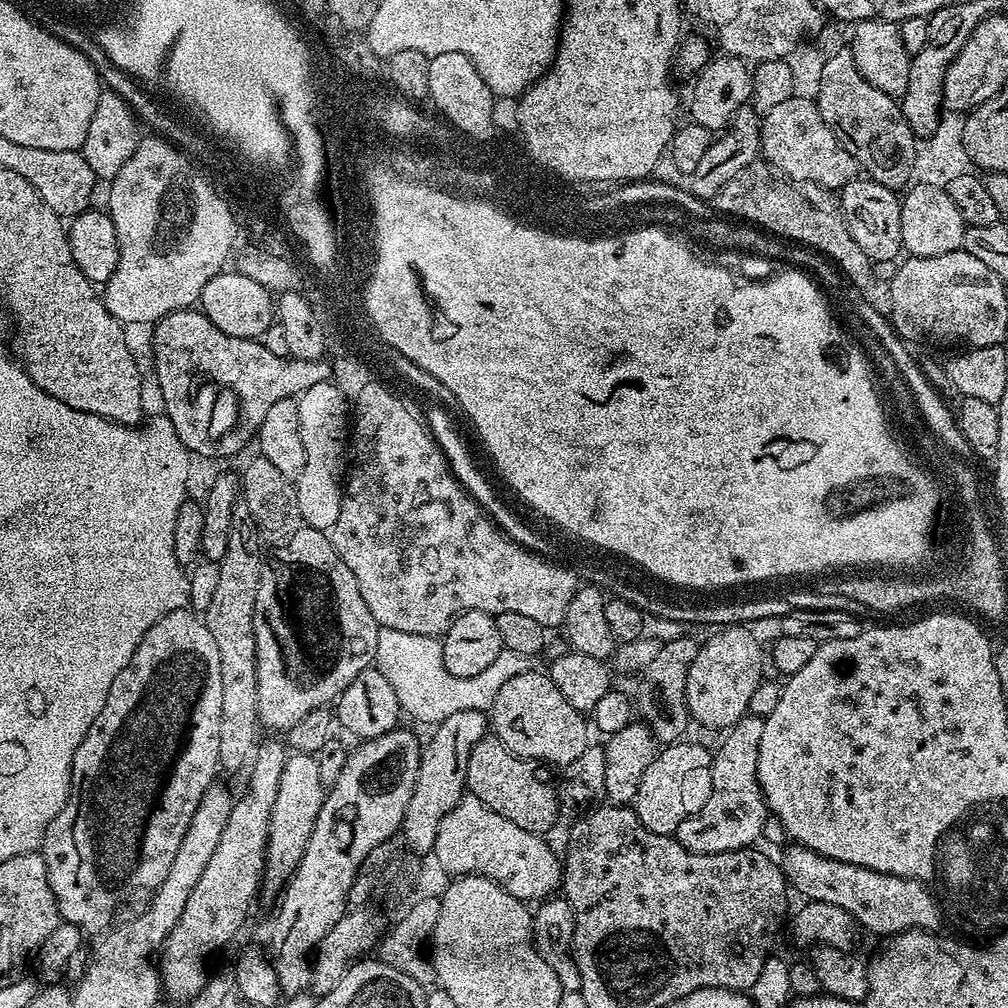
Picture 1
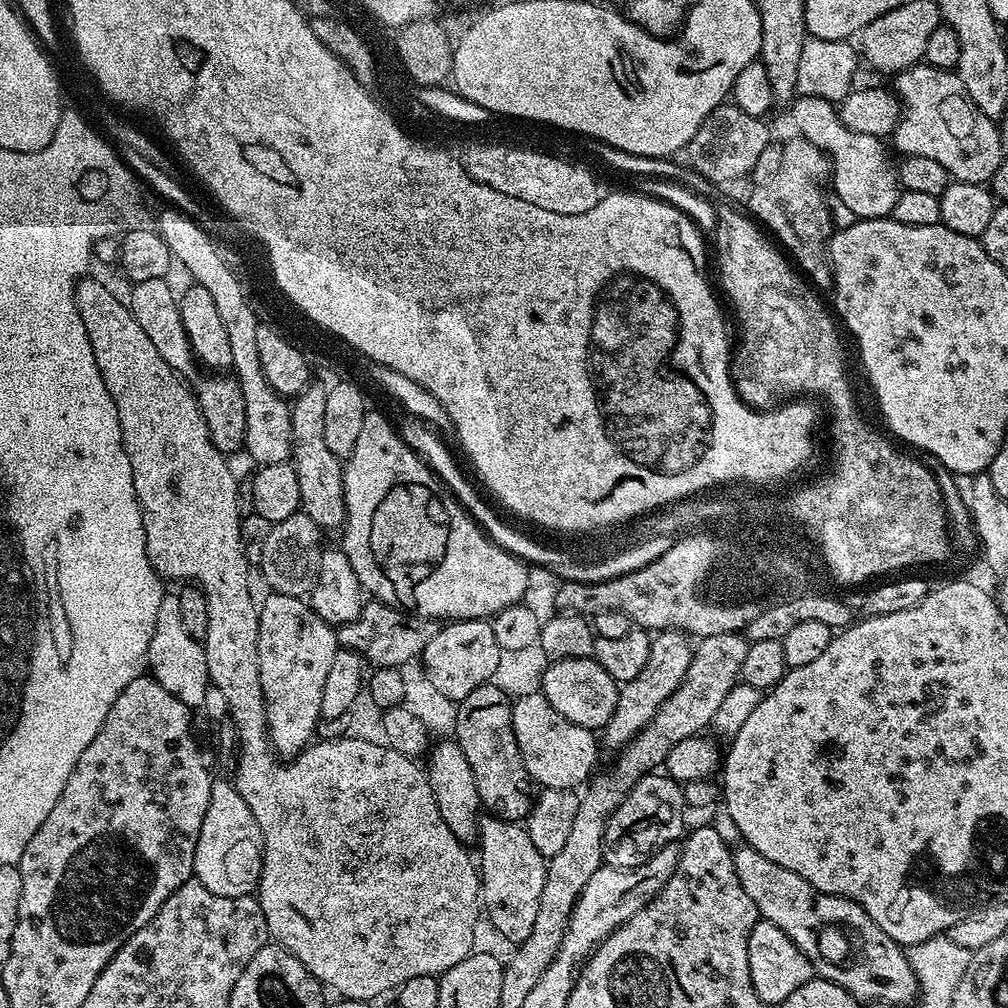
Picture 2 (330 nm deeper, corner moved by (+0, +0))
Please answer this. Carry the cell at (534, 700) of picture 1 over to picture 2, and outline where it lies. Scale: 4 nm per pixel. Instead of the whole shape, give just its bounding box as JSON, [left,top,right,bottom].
[512,691,598,790]

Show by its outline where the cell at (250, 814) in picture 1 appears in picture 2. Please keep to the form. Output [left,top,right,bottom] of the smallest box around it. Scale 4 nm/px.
[258,592,338,758]

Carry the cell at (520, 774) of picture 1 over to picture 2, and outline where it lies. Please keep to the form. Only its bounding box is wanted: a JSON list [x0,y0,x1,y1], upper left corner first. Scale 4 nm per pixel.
[454,682,534,822]

